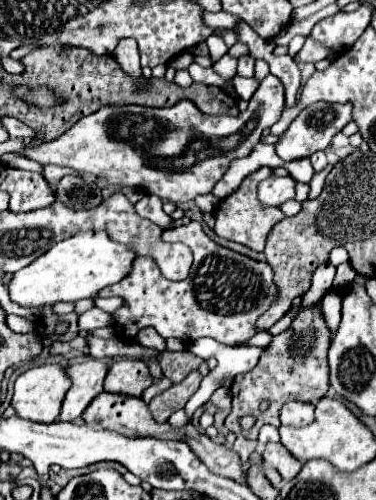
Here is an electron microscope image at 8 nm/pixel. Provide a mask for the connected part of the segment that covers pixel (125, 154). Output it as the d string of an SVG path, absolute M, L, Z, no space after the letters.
M269 74L259 90L253 94L249 106L239 116L205 116L193 102L181 100L171 108L143 108L143 106L105 106L95 114L81 118L71 130L51 142L35 142L35 146L27 146L19 150L19 156L35 160L39 164L57 164L69 166L77 172L95 174L97 178L105 178L109 184L119 186L137 186L147 194L155 194L161 200L189 202L199 194L209 194L215 182L225 174L229 162L235 158L243 158L251 152L251 148L259 142L261 132L267 126L273 126L279 120L279 114L285 106L285 92L279 78Z

